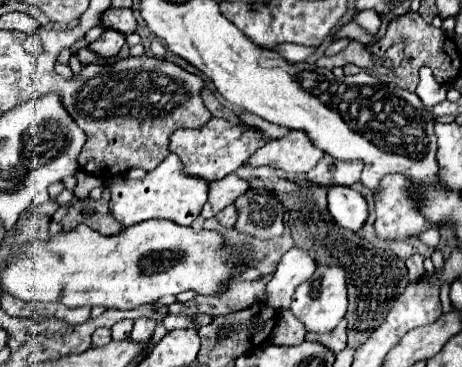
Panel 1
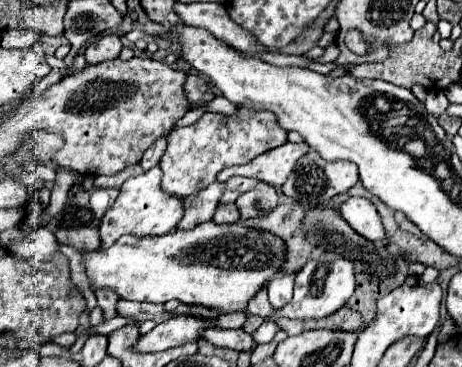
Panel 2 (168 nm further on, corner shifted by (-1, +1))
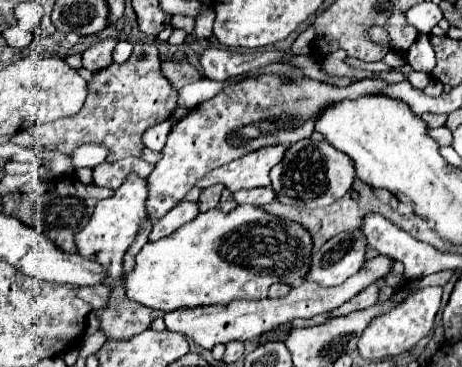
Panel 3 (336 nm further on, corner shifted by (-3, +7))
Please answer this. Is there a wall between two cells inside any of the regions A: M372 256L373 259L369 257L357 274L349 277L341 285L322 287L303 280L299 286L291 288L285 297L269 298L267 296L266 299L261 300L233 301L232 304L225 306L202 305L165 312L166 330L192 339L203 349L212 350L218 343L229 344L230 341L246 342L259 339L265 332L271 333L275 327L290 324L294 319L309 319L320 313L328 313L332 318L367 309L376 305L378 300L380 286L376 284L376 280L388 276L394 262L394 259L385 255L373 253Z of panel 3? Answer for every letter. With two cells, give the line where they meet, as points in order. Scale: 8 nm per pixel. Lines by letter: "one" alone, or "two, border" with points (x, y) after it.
A: two, border (375, 284), (369, 284), (363, 290), (333, 308), (329, 313)

